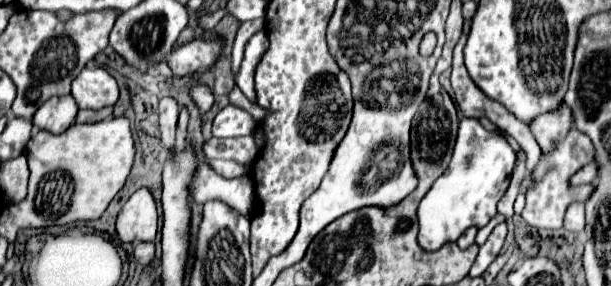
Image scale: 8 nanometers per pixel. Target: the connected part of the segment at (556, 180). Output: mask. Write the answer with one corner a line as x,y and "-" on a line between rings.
571,130
569,136
557,146
557,150
551,156
543,156
541,162
537,164
537,170
535,170
537,186
527,192
527,204
523,210
523,220
533,228
561,228
567,206
573,200
585,202
589,198
589,194
593,192
591,184
577,186
577,188
567,186
569,176
575,174
583,164
587,164
593,158
595,158
595,148
593,148
591,140
583,132

